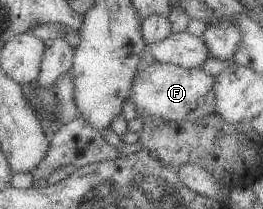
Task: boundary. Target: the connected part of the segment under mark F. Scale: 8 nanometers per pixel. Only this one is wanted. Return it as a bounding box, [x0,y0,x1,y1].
[129,60,216,123]

